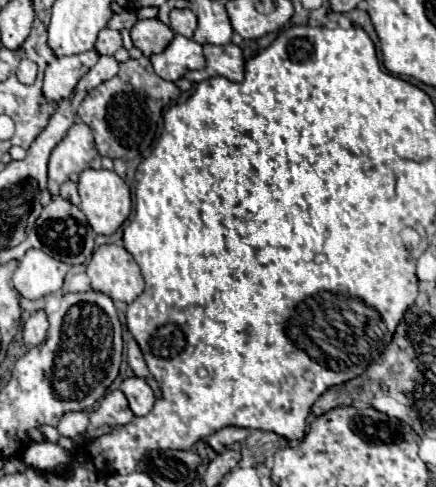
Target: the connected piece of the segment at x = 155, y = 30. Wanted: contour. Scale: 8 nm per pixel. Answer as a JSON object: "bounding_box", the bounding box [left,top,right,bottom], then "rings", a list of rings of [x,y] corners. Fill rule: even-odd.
{"bounding_box":[130,20,174,56],"rings":[[[138,20],[132,26],[130,34],[132,34],[134,46],[140,48],[144,56],[162,52],[174,38],[174,32],[170,30],[170,26],[162,24],[160,20]]]}

